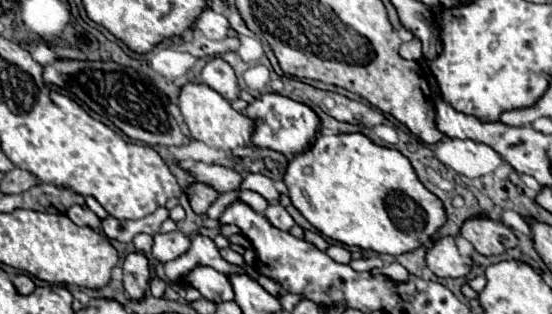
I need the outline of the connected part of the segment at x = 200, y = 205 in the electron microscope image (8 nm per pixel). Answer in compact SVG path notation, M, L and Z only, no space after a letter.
M193 182L193 184L187 186L183 192L187 194L189 204L191 204L191 208L193 208L195 214L205 214L207 208L209 208L209 206L217 200L217 196L219 196L217 190L211 188L209 184L205 184L205 182Z

